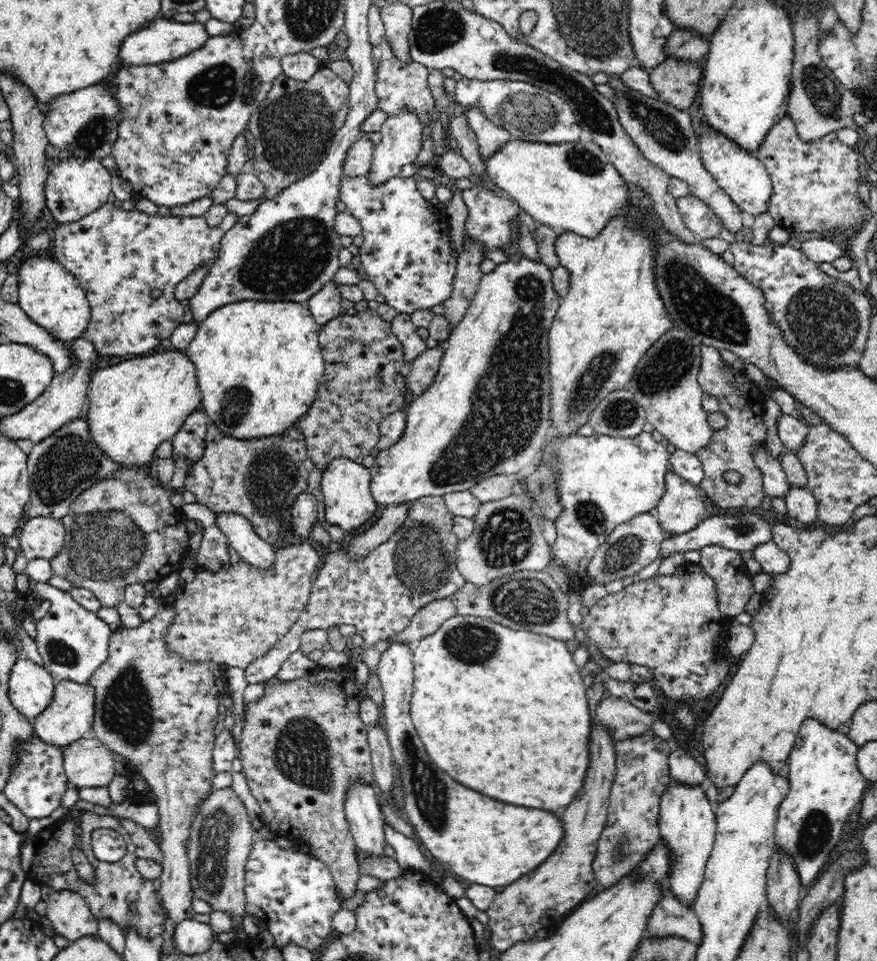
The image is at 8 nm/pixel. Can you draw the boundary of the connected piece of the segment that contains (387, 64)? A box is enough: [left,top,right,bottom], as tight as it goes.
[376,55,434,125]

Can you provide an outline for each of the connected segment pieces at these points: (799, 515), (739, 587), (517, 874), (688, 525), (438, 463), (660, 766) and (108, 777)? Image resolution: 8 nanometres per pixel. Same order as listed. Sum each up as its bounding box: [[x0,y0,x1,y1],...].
[[783,485,818,524],[699,545,755,619],[377,639,566,888],[653,470,708,535],[369,251,561,508],[592,731,673,886],[63,735,117,787]]

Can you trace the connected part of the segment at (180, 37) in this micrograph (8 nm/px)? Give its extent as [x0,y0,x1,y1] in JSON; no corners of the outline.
[117,17,209,67]

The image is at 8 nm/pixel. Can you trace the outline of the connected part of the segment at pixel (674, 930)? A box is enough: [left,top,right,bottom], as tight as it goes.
[648,890,704,945]

